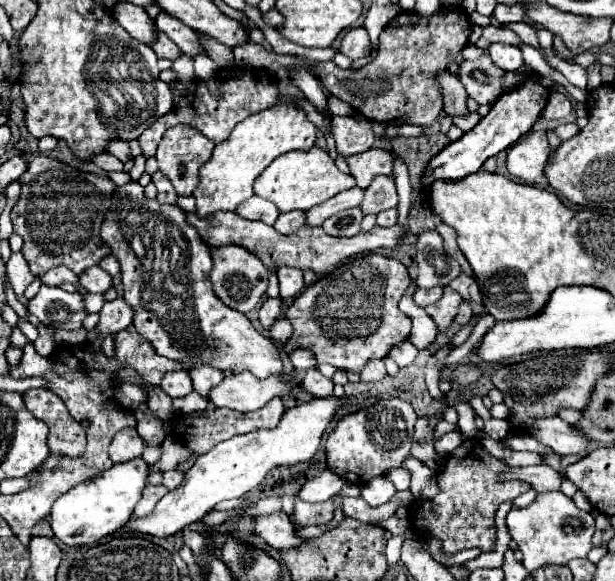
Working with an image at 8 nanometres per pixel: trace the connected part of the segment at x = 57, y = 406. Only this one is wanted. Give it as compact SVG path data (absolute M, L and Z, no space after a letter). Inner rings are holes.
M33 388L23 394L27 410L49 426L49 450L65 456L81 456L87 440L83 426L71 418L59 396L45 388Z

